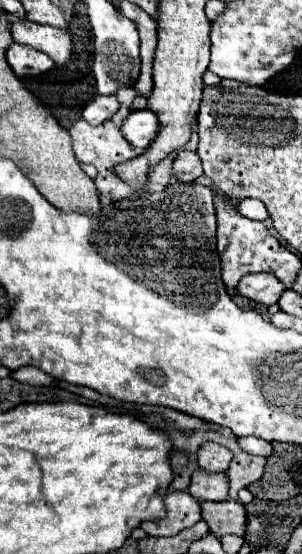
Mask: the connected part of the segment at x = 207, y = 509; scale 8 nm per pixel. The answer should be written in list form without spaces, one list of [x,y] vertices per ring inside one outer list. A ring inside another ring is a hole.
[[[204,501],[204,503],[200,503],[200,507],[202,507],[202,517],[208,523],[212,533],[216,533],[218,537],[224,537],[228,533],[244,537],[246,511],[244,511],[242,503],[238,503],[238,501],[234,501],[234,503]]]

